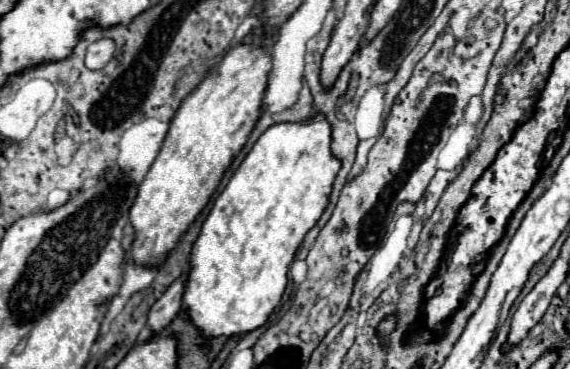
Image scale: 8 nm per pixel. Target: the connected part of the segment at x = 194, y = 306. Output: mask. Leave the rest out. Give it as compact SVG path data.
M315 113L299 123L277 123L257 139L223 193L215 199L189 259L191 273L183 303L189 307L191 321L203 331L207 343L213 345L219 335L225 335L227 339L243 337L267 321L281 301L287 287L287 269L305 233L321 219L329 203L331 187L339 169L341 161L331 151L331 125L325 113Z

